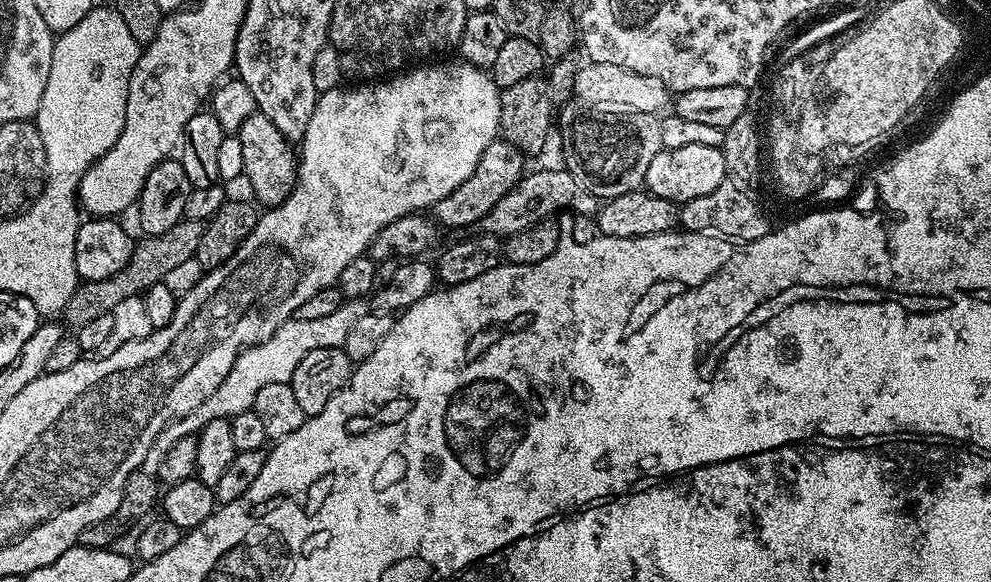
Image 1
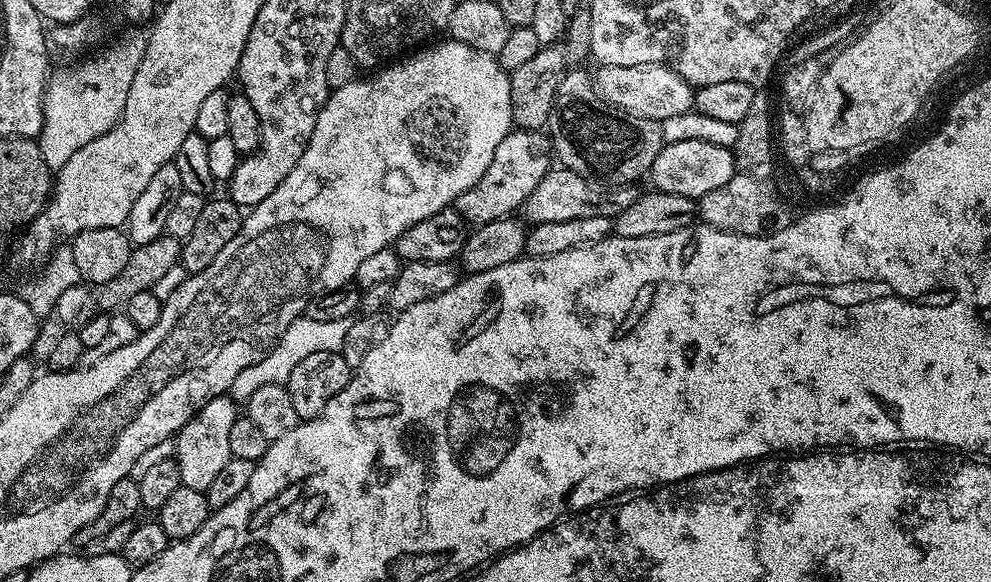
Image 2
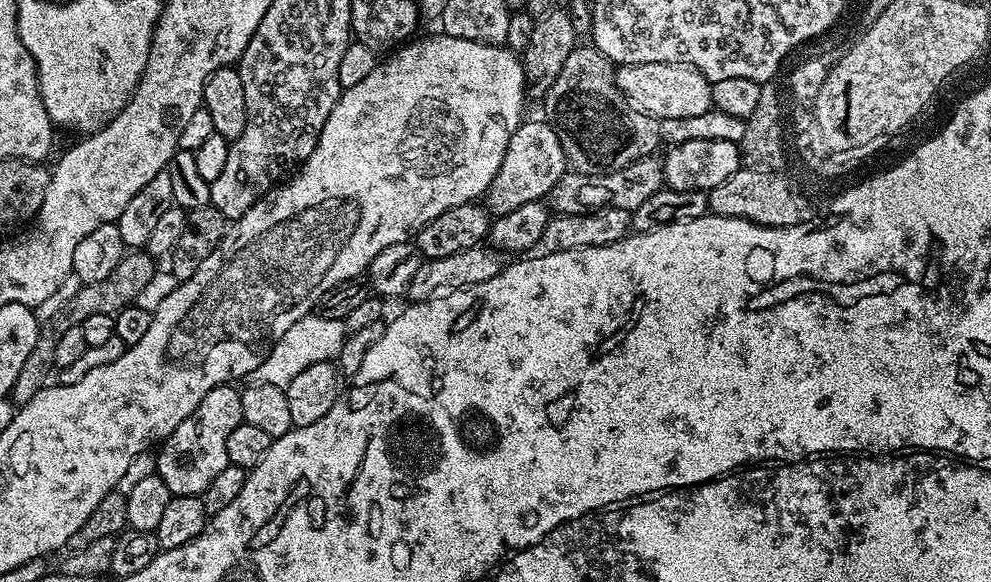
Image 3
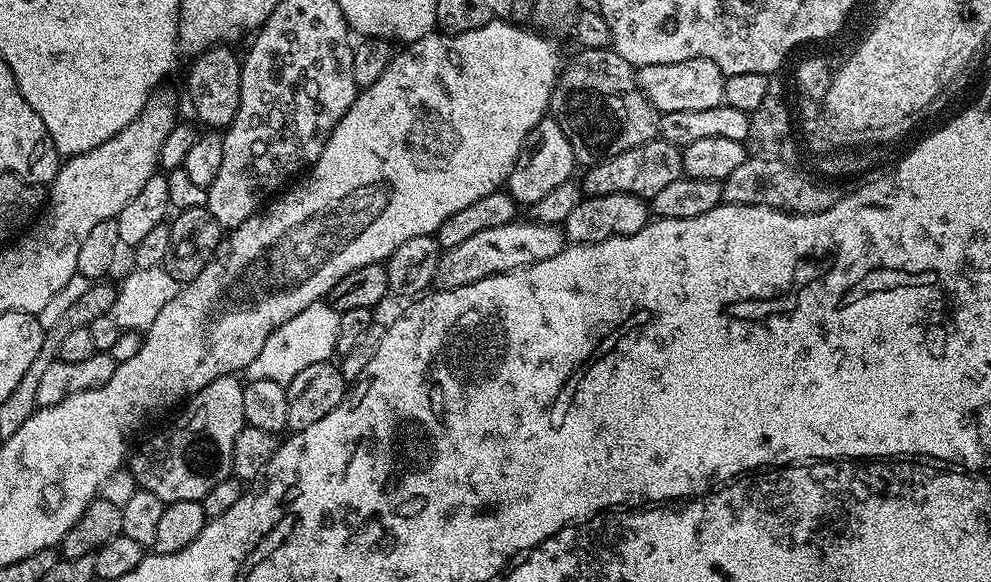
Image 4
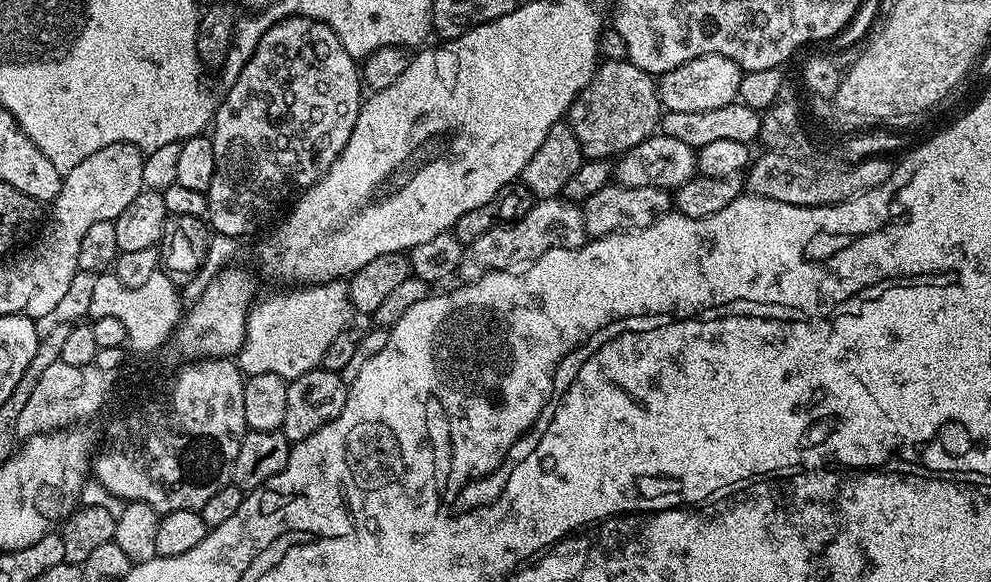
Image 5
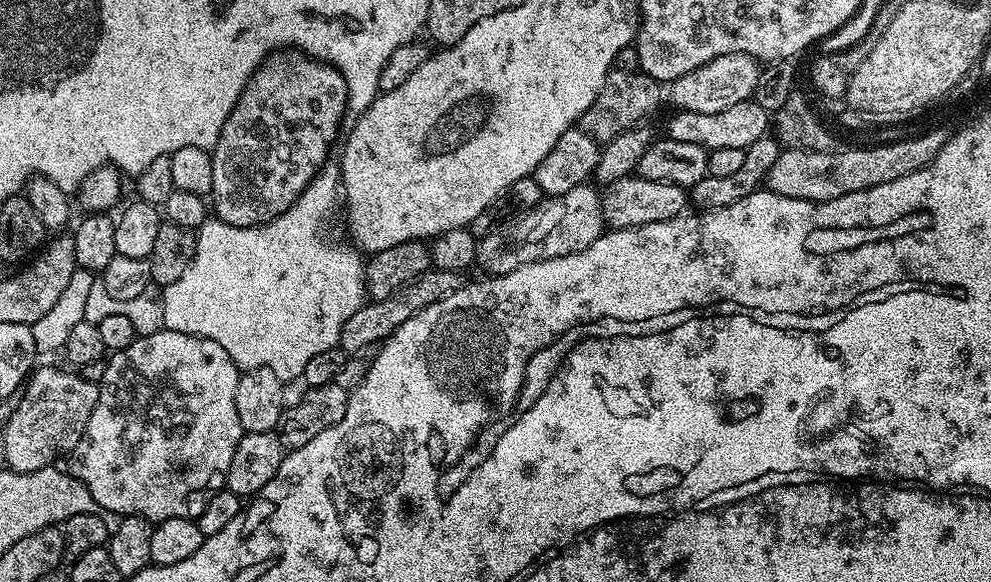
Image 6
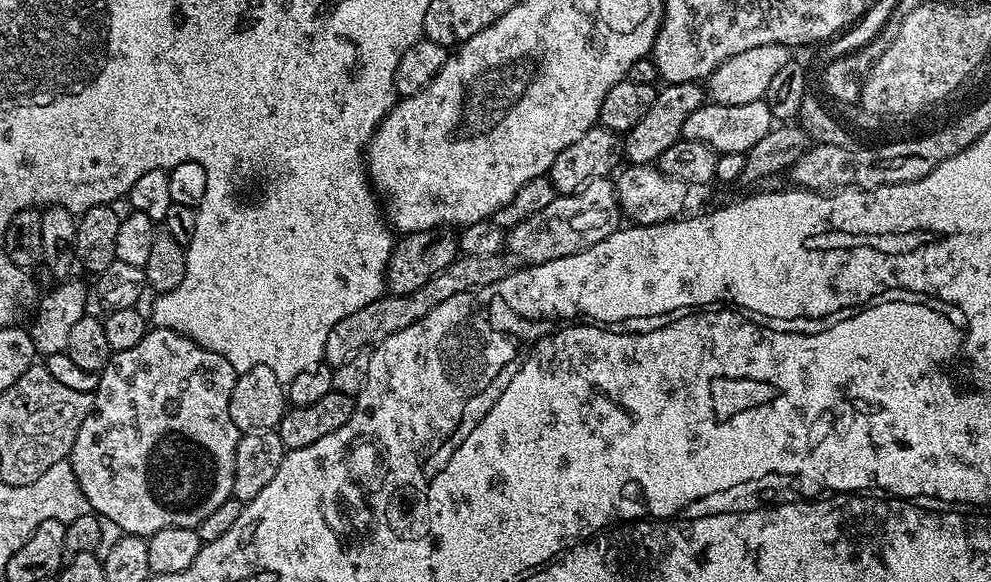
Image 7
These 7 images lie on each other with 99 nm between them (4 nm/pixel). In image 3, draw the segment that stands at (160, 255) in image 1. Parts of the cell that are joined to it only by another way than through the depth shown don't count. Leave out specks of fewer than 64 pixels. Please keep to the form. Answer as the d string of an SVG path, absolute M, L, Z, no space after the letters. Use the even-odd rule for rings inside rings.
M129 251L122 258L122 262L118 262L118 266L114 266L114 271L107 278L102 278L102 282L82 284L74 298L65 301L56 314L43 321L40 326L38 342L34 346L30 358L26 358L26 363L22 365L22 371L18 374L18 382L14 382L12 387L10 399L13 405L19 406L30 402L30 398L34 398L34 394L38 394L38 390L49 383L50 377L48 375L51 372L53 375L54 372L54 346L58 342L58 338L62 338L62 334L66 334L66 330L79 328L82 321L90 318L90 314L115 316L116 313L127 308L129 304L136 302L140 292L158 271L156 264L157 261L149 256L147 251Z

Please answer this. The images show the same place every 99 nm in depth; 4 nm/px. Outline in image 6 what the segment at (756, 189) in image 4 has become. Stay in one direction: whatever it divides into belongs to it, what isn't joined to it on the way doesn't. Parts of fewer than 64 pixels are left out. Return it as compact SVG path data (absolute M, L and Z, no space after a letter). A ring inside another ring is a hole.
M936 128L925 136L912 136L909 140L900 138L895 147L878 148L876 151L838 153L818 153L807 156L803 153L789 153L782 150L778 162L770 166L766 177L767 191L778 194L782 198L798 198L799 200L833 200L846 194L854 194L862 190L870 190L874 186L882 186L882 182L894 182L894 178L906 178L906 174L914 174L914 170L922 170L942 150L948 140L949 133Z

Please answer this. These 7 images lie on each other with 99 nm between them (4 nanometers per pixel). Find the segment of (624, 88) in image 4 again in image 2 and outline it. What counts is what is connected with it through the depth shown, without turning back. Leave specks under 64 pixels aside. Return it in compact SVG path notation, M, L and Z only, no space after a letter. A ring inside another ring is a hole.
M569 67L563 78L561 78L550 110L550 118L546 125L546 135L552 145L555 159L563 167L574 170L574 174L593 182L599 182L601 185L633 185L637 182L636 180L642 179L643 176L645 179L651 173L654 158L658 158L661 148L665 145L660 129L660 121L647 120L646 118L638 118L627 114L613 114L601 107L599 103L596 103L597 105L592 104L594 96L590 89L593 84L593 77L584 68Z

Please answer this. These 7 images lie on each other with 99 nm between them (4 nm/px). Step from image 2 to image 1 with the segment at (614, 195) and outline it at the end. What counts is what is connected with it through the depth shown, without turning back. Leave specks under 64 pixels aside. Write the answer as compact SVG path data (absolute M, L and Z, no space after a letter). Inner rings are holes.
M540 168L537 172L529 171L521 176L517 184L509 192L502 194L498 202L494 202L494 208L481 218L478 225L480 232L489 232L492 236L507 238L526 230L535 224L541 224L543 220L555 217L555 212L564 212L569 208L580 216L591 217L598 208L598 197L590 194L570 174L567 168Z

